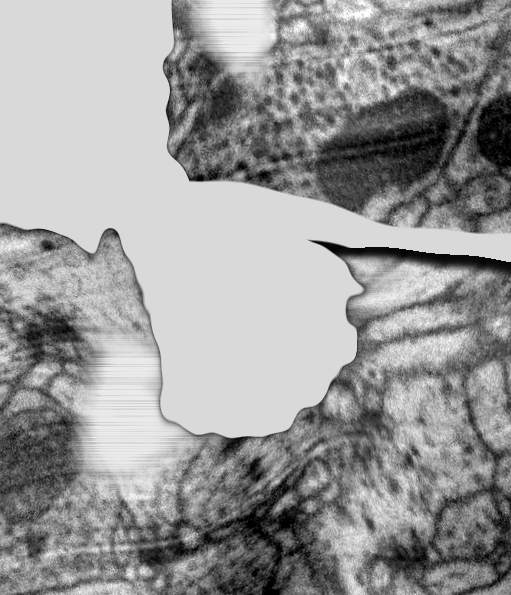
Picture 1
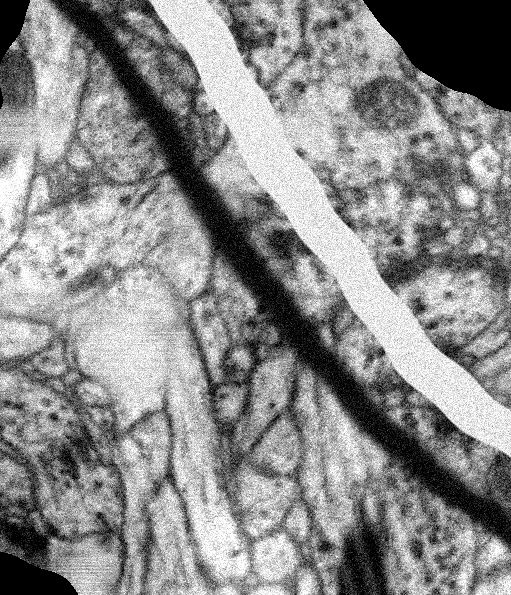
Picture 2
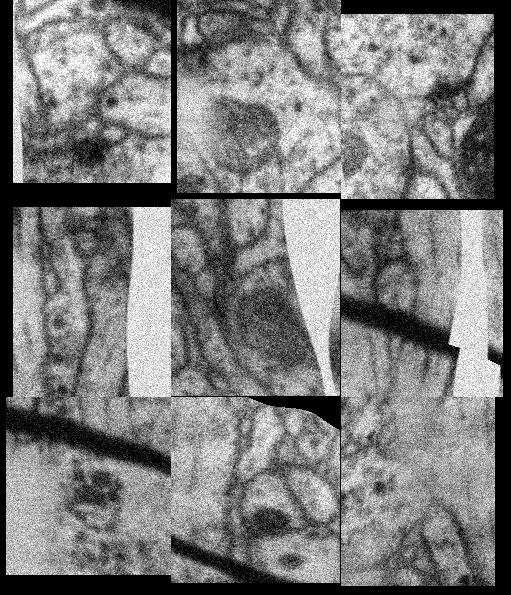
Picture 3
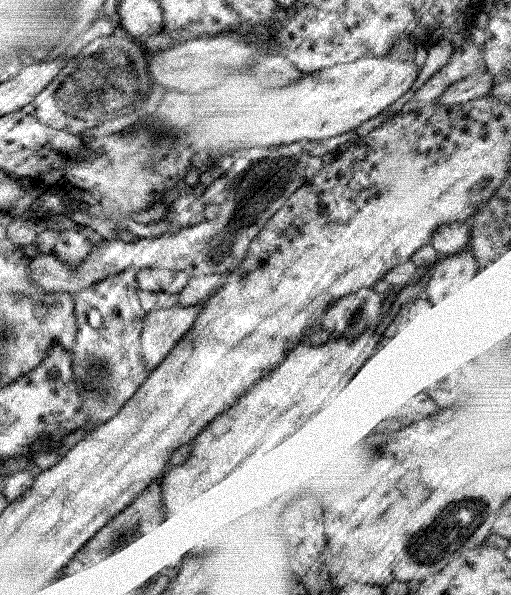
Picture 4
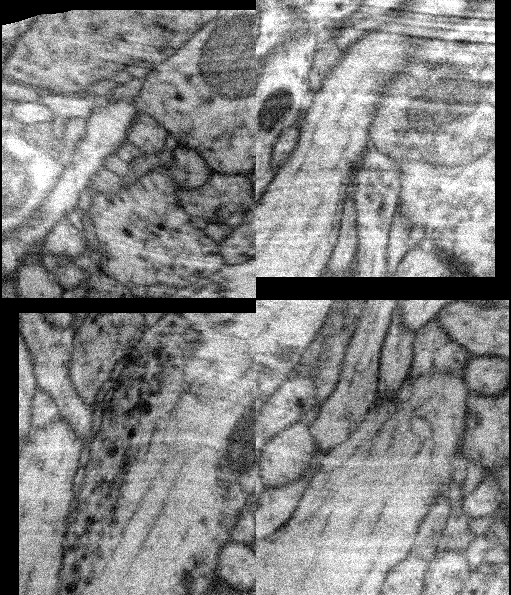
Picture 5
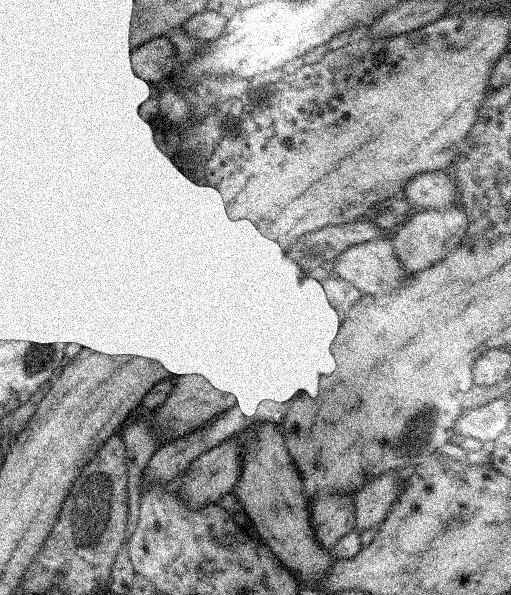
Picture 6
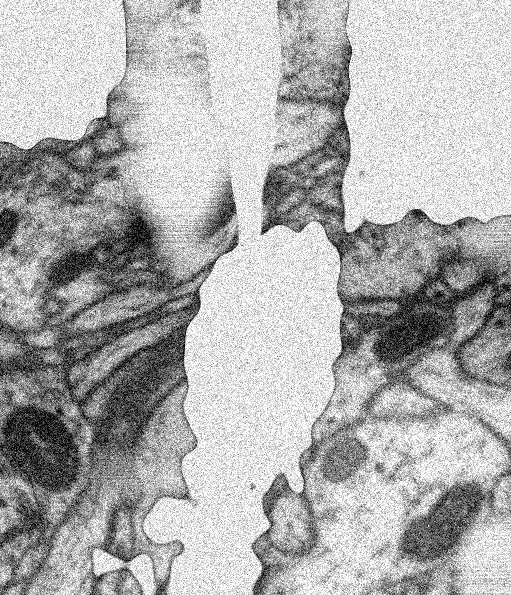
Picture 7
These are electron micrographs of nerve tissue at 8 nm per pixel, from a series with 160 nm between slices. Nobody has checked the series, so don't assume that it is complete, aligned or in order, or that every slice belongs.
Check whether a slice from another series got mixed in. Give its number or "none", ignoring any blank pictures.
none

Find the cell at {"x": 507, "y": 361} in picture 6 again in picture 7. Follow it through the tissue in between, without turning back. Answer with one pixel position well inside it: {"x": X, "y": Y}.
{"x": 435, "y": 374}

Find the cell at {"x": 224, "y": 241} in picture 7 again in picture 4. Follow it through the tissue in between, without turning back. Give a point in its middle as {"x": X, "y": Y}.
{"x": 265, "y": 178}

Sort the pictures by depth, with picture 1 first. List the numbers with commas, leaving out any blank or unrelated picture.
1, 2, 3, 5, 6, 4, 7

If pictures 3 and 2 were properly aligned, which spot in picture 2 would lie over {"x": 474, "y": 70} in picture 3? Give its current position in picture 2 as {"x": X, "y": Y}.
{"x": 19, "y": 226}

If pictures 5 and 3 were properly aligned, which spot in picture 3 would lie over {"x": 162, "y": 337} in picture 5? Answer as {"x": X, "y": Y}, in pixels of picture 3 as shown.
{"x": 83, "y": 568}

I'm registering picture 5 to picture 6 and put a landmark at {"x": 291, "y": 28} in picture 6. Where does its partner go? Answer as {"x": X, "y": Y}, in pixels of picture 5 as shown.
{"x": 45, "y": 485}

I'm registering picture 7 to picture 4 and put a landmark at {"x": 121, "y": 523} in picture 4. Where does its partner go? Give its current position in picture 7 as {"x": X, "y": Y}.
{"x": 107, "y": 583}

